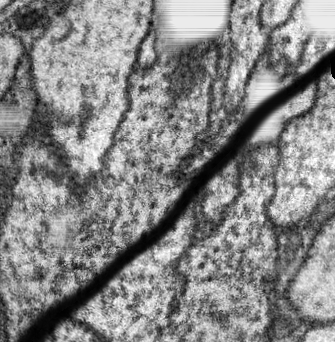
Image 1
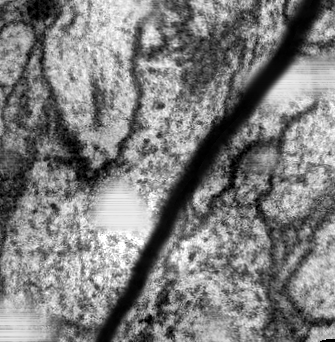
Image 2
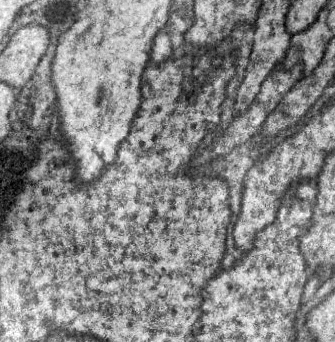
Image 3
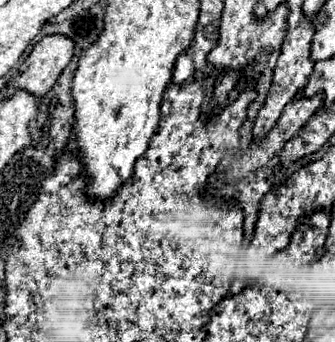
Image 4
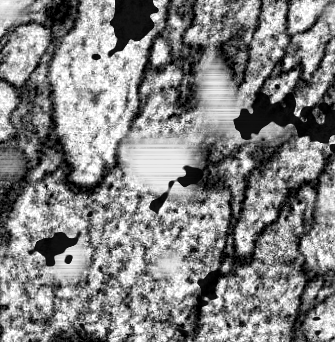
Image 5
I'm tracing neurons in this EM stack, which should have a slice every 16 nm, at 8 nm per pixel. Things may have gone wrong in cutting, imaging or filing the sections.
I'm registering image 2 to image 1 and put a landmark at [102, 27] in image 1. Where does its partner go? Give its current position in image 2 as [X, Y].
[103, 6]

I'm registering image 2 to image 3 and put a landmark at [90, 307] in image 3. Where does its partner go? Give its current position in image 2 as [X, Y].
[98, 304]

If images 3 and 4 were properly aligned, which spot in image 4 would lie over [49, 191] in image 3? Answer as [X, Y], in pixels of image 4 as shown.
[63, 203]

